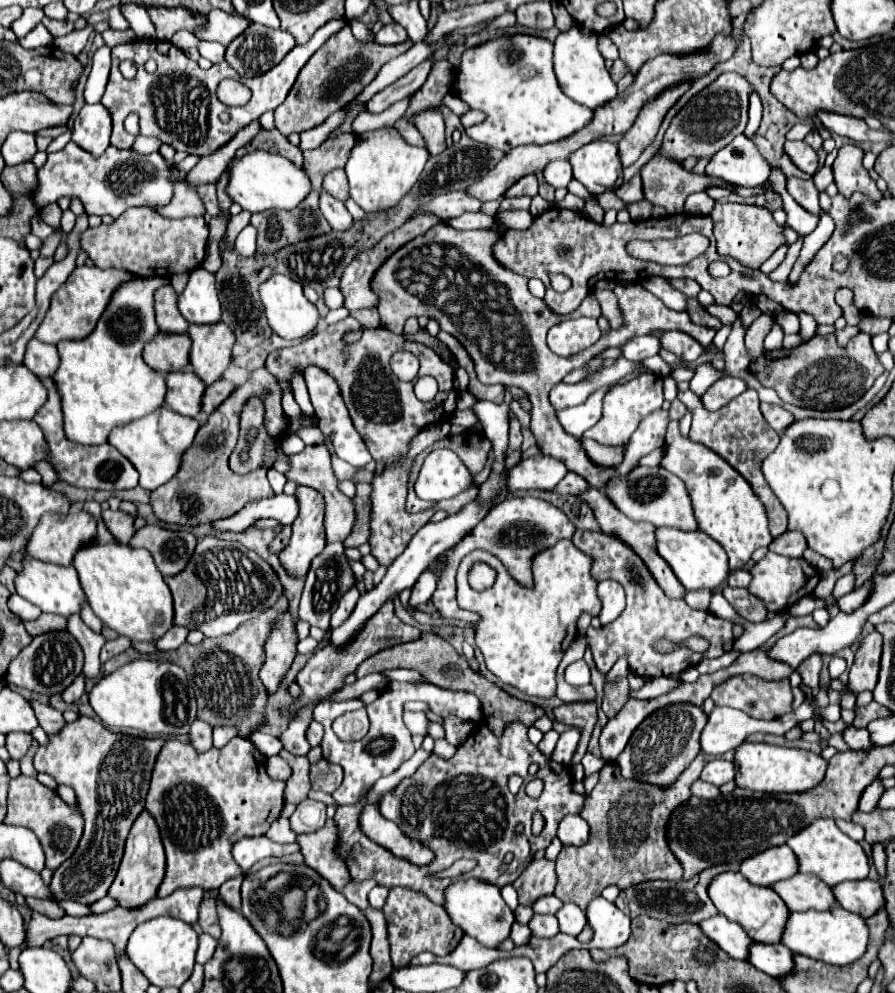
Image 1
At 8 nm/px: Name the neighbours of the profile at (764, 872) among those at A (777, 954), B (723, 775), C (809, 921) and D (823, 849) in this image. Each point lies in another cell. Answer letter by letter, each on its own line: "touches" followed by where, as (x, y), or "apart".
A: apart
B: apart
C: apart
D: touches (795, 855)

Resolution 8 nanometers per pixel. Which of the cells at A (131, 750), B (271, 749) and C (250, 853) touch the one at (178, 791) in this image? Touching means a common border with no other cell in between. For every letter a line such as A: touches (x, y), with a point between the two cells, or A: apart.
A: touches (152, 773)
B: touches (257, 748)
C: touches (235, 844)

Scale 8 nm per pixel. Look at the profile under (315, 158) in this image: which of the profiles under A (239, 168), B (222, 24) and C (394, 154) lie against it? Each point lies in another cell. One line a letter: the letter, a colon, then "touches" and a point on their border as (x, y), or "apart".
A: touches (308, 178)
B: apart
C: touches (351, 151)

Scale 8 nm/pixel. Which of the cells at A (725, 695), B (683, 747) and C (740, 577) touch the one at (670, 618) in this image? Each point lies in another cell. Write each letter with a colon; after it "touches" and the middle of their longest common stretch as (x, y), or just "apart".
A: apart
B: apart
C: apart

